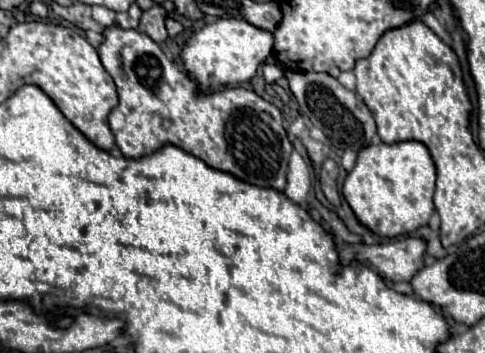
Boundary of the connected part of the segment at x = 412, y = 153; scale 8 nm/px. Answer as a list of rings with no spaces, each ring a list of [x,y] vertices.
[[[398,141],[390,145],[366,145],[342,185],[342,195],[358,221],[370,231],[384,237],[398,237],[428,225],[434,213],[434,185],[436,167],[428,147],[420,141]]]

